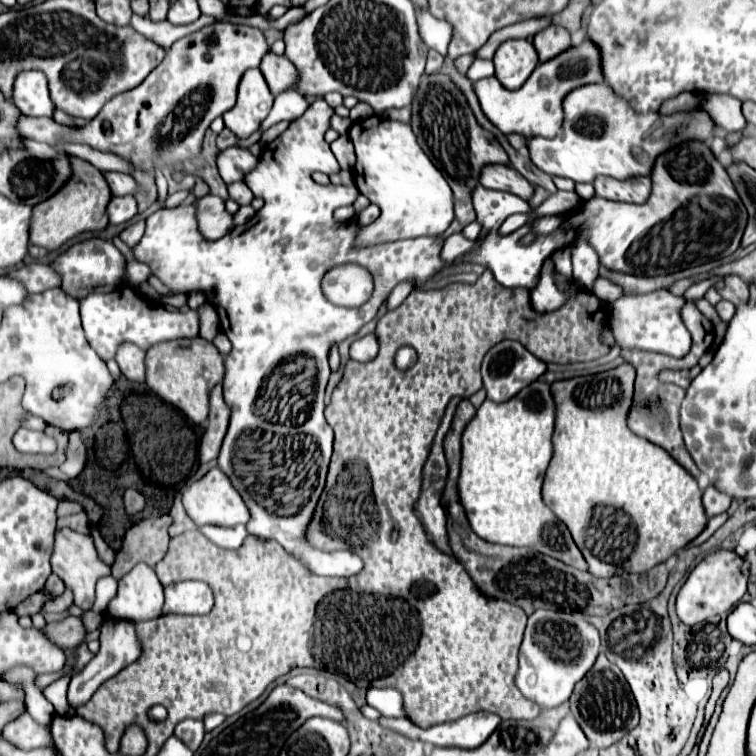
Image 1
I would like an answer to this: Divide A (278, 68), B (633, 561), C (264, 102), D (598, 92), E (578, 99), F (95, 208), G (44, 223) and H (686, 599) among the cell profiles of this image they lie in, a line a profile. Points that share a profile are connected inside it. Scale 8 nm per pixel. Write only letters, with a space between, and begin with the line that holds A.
A
B
C
D E
F G
H

